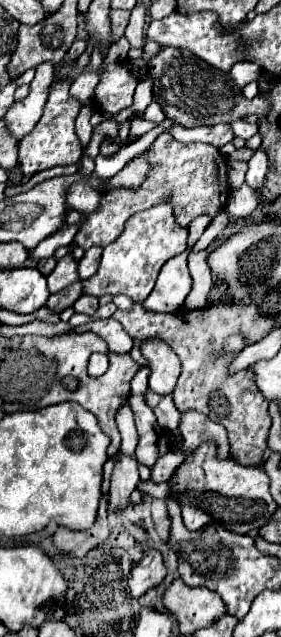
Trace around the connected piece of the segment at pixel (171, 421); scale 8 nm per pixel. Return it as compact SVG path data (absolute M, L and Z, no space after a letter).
M164 395L160 405L154 409L154 413L156 413L156 419L158 419L160 427L164 427L170 433L180 435L180 431L178 431L178 409L172 403L172 395Z

